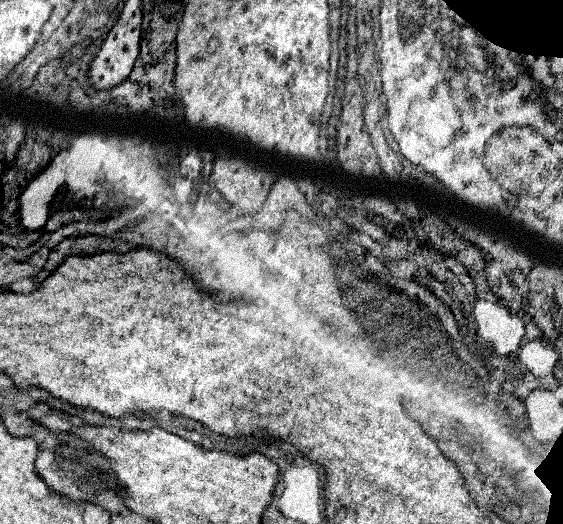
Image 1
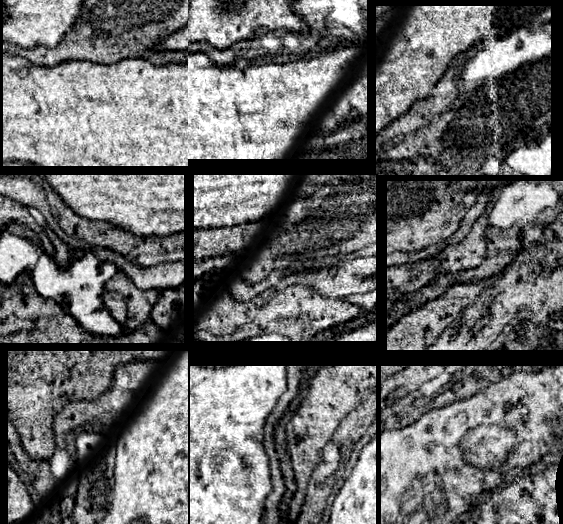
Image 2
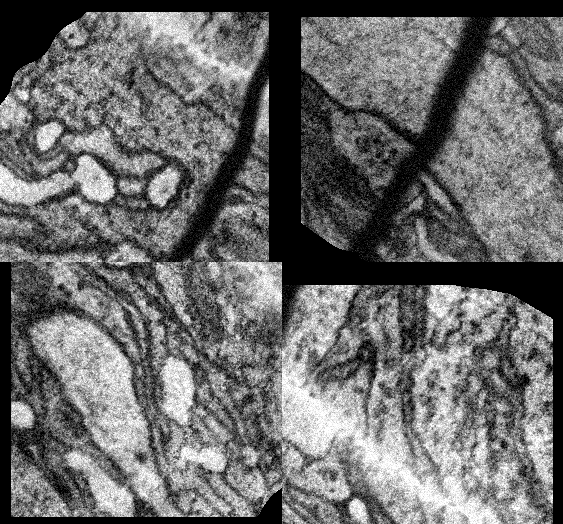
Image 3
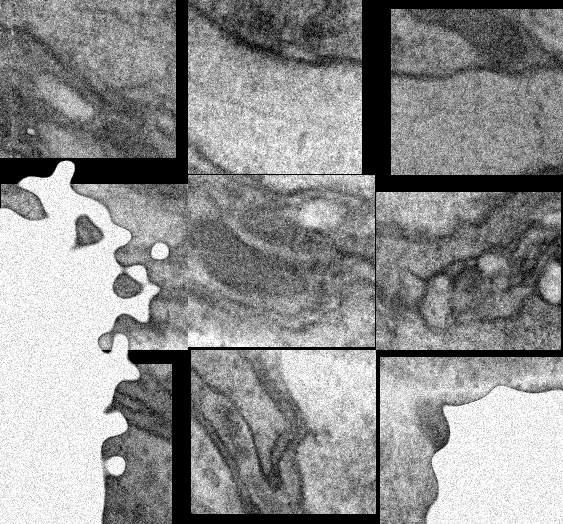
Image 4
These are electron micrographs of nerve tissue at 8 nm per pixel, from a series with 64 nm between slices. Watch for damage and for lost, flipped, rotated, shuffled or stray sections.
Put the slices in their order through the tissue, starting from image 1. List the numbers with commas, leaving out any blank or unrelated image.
1, 2, 4, 3

